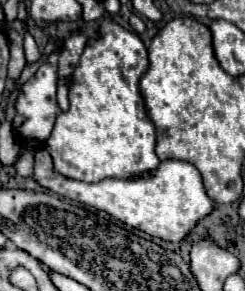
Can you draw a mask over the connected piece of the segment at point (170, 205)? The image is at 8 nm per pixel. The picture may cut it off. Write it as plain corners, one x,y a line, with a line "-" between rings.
38,149
36,163
34,163
34,179
42,187
62,197
106,211
114,219
138,231
144,231
150,237
158,237
170,243
184,241
192,233
192,229
196,229
196,225
216,209
216,203
206,193
200,171
194,165
188,165
184,161
162,161
160,169
156,169
156,173
152,173
152,177
146,177
146,179
144,177
132,179
132,181
104,179
100,183
84,183
84,181
66,179
58,175
52,167
52,159
48,151

